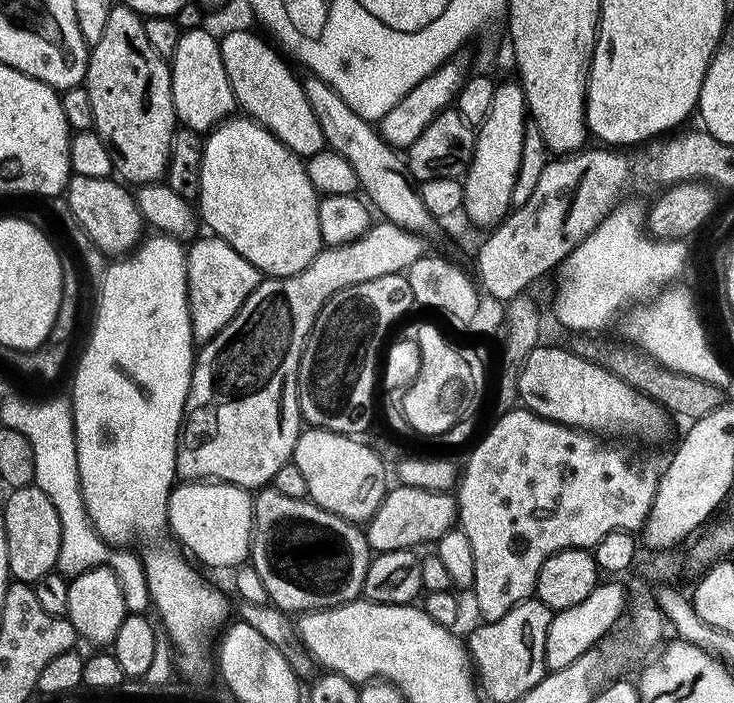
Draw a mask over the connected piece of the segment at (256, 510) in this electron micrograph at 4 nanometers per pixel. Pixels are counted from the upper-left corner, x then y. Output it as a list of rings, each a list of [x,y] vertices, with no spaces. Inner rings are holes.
[[[273,486],[255,493],[252,521],[250,563],[266,588],[269,603],[275,608],[287,614],[303,614],[338,604],[349,604],[363,593],[370,561],[368,537],[363,527],[344,520],[338,514],[330,514],[330,510],[322,510],[307,498],[279,493]],[[322,545],[325,556],[316,564],[316,576],[320,579],[316,591],[301,588],[285,576],[287,551],[299,550],[302,554],[312,556]]]

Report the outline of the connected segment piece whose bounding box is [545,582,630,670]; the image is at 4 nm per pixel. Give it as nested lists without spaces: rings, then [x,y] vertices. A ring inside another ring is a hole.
[[[601,582],[578,606],[570,606],[566,610],[555,613],[546,634],[545,662],[549,669],[570,666],[579,655],[597,647],[604,637],[618,622],[620,616],[625,615],[629,607],[629,593],[624,593],[620,584]]]

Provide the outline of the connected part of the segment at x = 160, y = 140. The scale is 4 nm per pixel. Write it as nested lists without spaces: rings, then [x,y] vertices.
[[[123,2],[113,3],[102,42],[91,45],[88,72],[84,76],[90,106],[94,106],[94,130],[102,142],[106,142],[106,150],[110,150],[115,175],[132,186],[157,183],[167,173],[170,146],[178,127],[172,97],[172,70],[169,61],[150,46],[144,21],[145,17],[130,10]]]

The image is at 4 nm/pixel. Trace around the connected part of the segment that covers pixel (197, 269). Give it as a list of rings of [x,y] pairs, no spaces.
[[[204,234],[201,240],[193,239],[187,245],[188,257],[188,305],[192,307],[192,339],[197,345],[203,346],[224,329],[242,310],[242,302],[254,294],[259,286],[262,273],[257,270],[230,242],[226,242],[221,236]]]

